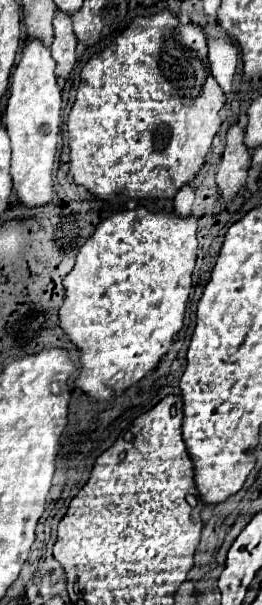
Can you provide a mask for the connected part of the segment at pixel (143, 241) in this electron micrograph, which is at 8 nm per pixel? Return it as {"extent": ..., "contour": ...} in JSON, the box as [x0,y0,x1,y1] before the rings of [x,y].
{"extent":[59,208,197,402],"contour":[[[135,208],[133,212],[119,212],[119,214],[113,214],[109,216],[107,220],[103,220],[95,234],[91,238],[87,238],[87,242],[81,246],[79,254],[77,254],[77,262],[75,262],[75,268],[67,274],[67,278],[63,280],[63,286],[65,286],[65,300],[59,308],[59,324],[63,328],[63,332],[67,334],[67,338],[79,348],[81,356],[81,374],[79,378],[75,380],[75,386],[79,390],[83,390],[93,402],[105,402],[105,400],[111,400],[111,398],[117,398],[121,396],[129,386],[133,386],[135,382],[139,382],[147,372],[151,372],[161,356],[169,350],[171,342],[173,342],[173,336],[183,328],[183,320],[185,320],[185,306],[187,306],[187,298],[189,298],[189,292],[191,292],[191,272],[193,272],[193,266],[195,266],[195,258],[197,258],[197,220],[195,218],[179,218],[175,216],[173,212],[149,212],[147,208]]]}

